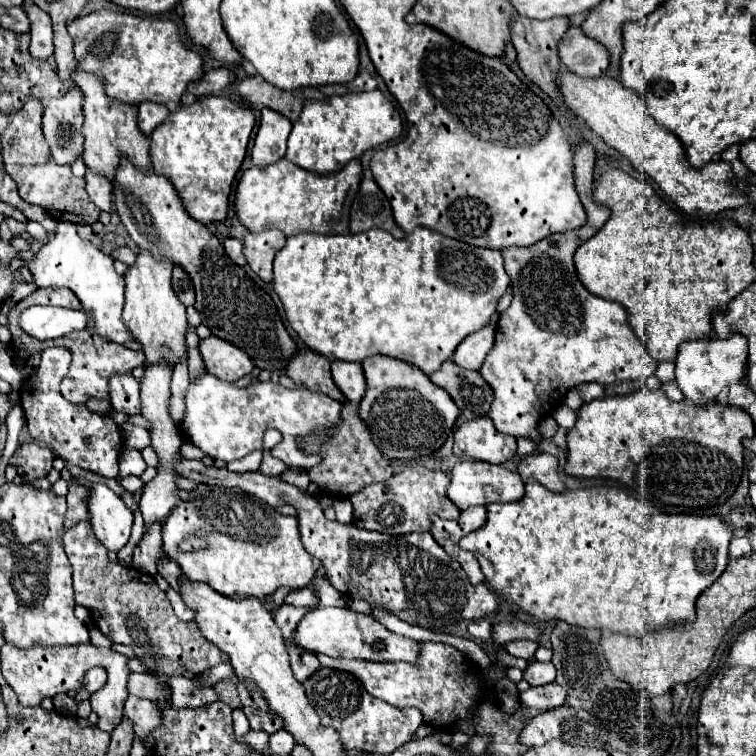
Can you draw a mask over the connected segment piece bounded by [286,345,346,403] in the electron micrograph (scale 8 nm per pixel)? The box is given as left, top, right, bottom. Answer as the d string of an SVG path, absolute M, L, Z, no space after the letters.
M300 345L300 349L288 359L286 375L290 379L294 379L296 383L300 381L304 387L308 387L312 391L322 391L328 397L342 401L342 403L346 401L346 397L340 393L340 389L332 381L330 359L308 347Z

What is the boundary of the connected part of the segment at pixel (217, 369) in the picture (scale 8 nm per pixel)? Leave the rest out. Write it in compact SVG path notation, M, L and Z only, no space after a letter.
M210 335L208 339L200 341L200 353L206 371L216 377L222 377L224 381L238 381L240 377L254 371L252 359L242 349L236 349L236 345L216 335Z

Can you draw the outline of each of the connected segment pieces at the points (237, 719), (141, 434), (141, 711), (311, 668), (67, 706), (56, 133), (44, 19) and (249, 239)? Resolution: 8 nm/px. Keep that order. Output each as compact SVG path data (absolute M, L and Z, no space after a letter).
M234 709L234 735L236 735L236 741L238 743L246 743L244 741L244 735L250 731L250 725L248 725L248 719L244 715L242 709Z
M124 423L122 425L122 435L128 447L134 447L138 451L142 451L144 447L150 445L150 437L148 437L148 429L144 427L136 427L132 423Z
M128 697L124 705L126 717L134 723L134 731L138 737L148 737L162 721L162 707L154 701L146 701L140 697Z
M294 643L288 645L288 655L290 655L290 667L294 677L302 683L306 677L310 677L316 669L320 669L320 663L316 659L314 653L308 653L300 647L296 647Z
M59 693L54 697L54 709L65 715L75 717L77 713L77 703L75 699L67 693Z
M70 89L66 95L58 99L48 99L44 103L44 115L42 115L42 133L48 141L50 155L58 165L72 165L82 155L84 135L82 135L82 91Z
M30 5L26 9L32 29L32 41L30 41L30 55L34 59L48 59L54 53L54 43L52 43L52 21L46 11L42 11L36 5Z
M280 229L246 233L244 255L246 255L252 271L262 281L272 281L272 261L274 261L274 255L284 247L284 243L286 243L286 235Z

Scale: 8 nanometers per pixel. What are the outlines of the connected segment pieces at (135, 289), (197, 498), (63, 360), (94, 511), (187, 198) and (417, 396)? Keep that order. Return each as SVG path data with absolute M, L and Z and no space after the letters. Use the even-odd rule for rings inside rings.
M140 251L136 255L134 265L130 265L124 273L126 279L126 305L124 305L124 323L130 327L136 341L142 343L142 351L146 353L148 363L158 363L160 359L168 359L178 363L186 355L186 307L176 297L172 289L172 261L154 259L152 253Z
M198 485L190 491L188 501L180 501L172 513L164 521L162 529L162 551L174 559L186 579L208 583L214 591L220 591L230 597L268 597L278 587L292 587L302 589L308 587L320 561L312 557L300 543L300 531L296 527L296 517L286 517L256 501L256 497L240 491L240 489L226 489L226 487L206 487ZM188 537L200 537L206 541L206 547L200 551L180 551L178 545Z
M46 347L42 351L42 363L34 371L34 375L22 385L20 389L20 405L26 415L26 425L30 435L36 441L46 443L58 457L94 471L104 477L118 475L118 455L124 445L118 425L110 415L92 413L86 405L68 403L58 385L62 377L68 373L70 367L70 353L64 347Z
M94 483L88 487L88 511L94 535L108 551L120 551L128 539L132 529L132 511L124 505L120 495L108 489L102 483Z
M208 95L170 113L150 135L152 167L172 181L186 211L196 221L204 225L226 221L232 181L244 161L254 123L256 119L250 109L226 97Z
M374 355L362 363L368 381L368 391L360 401L360 417L368 425L374 443L390 459L414 459L432 455L444 445L460 409L444 389L428 381L428 377L398 359Z

